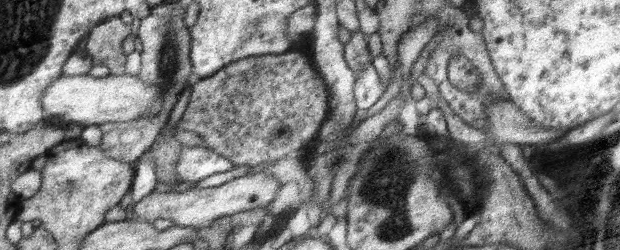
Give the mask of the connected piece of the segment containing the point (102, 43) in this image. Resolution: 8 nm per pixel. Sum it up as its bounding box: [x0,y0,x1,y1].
[88,17,130,75]

